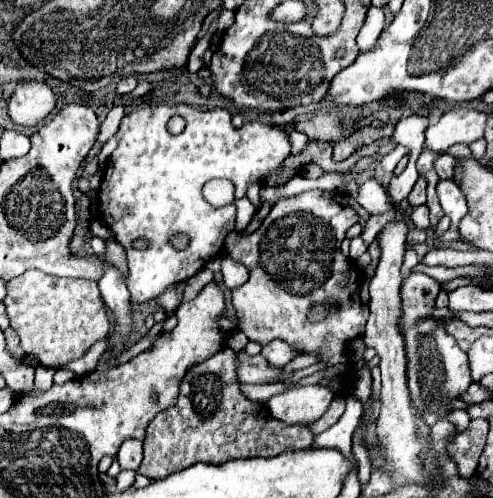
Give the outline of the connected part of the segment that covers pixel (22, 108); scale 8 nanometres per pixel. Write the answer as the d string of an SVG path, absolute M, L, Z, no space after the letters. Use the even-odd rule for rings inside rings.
M21 82L9 98L9 118L25 128L41 124L57 106L57 96L43 82Z

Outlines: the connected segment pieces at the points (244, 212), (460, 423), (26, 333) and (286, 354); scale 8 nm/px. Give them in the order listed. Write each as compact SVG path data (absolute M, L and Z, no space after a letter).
M241 198L235 204L237 204L237 226L235 226L235 230L243 232L255 214L255 206L249 202L249 198Z
M453 410L453 414L449 414L449 420L455 422L457 428L464 430L469 425L471 418L469 418L469 414L465 410Z
M27 270L7 282L5 306L9 326L19 334L25 354L35 356L47 368L59 368L85 356L97 340L109 336L107 306L97 284L89 280L57 278L41 270Z
M273 340L267 346L261 348L261 356L265 356L265 360L269 362L269 366L277 366L283 368L289 360L295 358L295 352L291 350L291 346L283 340Z

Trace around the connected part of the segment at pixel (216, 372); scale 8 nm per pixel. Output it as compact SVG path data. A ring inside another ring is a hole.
M223 348L215 356L187 370L185 378L181 380L177 404L157 414L149 424L147 438L143 442L145 458L137 474L143 474L151 480L161 480L197 462L221 464L233 458L271 458L285 450L311 448L315 436L307 424L287 426L275 420L265 404L249 402L241 394L235 366L235 352Z

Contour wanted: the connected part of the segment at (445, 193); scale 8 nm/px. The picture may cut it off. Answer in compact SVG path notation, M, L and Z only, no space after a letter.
M441 180L437 186L439 198L441 198L441 206L445 210L445 214L451 218L451 224L459 228L461 218L467 214L467 202L465 202L465 194L461 192L461 188L451 182L451 180Z

